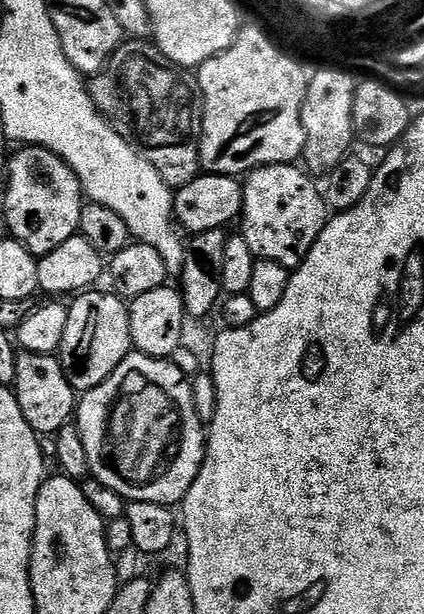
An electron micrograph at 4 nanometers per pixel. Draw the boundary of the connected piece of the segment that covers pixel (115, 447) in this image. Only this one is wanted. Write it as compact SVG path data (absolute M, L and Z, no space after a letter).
M129 353L103 384L80 395L75 407L75 425L81 433L83 448L87 448L89 474L129 502L176 507L185 501L185 494L205 459L207 434L195 412L192 381L175 363L164 358Z

